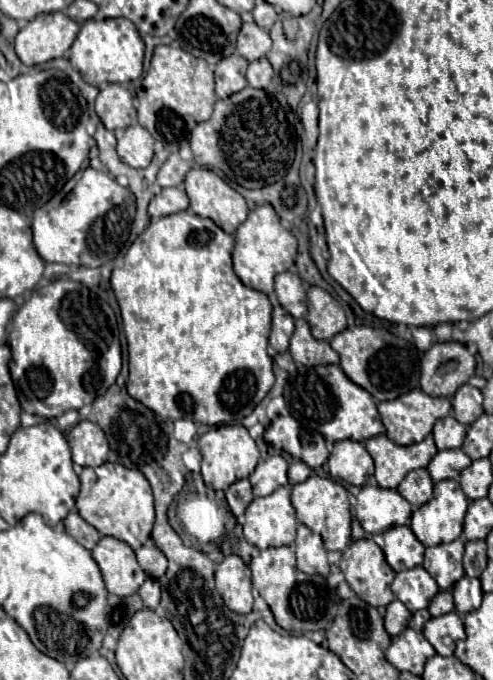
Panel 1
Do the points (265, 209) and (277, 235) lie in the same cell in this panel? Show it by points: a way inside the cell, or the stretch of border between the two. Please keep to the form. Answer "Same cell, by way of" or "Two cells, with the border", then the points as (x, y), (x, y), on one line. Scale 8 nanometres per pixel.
Same cell, by way of (267, 224)

